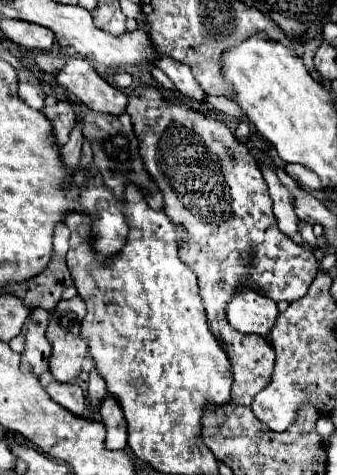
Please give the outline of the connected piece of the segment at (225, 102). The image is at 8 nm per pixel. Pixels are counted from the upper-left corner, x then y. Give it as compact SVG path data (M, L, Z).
M205 95L205 103L211 107L211 109L217 109L229 117L241 117L241 109L237 109L233 105L233 101L229 97L213 97L213 95Z

